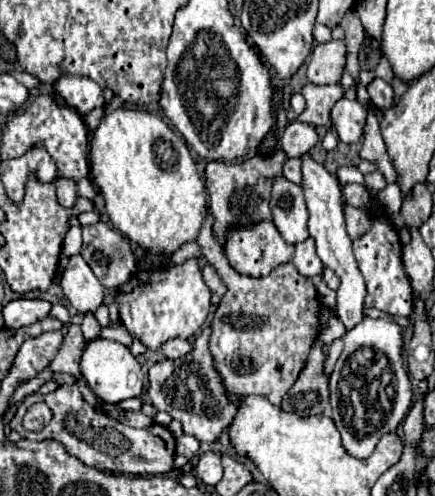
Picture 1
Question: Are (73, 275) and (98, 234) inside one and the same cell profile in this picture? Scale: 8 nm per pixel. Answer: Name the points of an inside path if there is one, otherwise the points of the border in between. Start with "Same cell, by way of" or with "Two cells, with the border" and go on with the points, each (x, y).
Two cells, with the border (80, 255), (82, 255), (82, 258), (90, 266), (96, 278), (100, 280), (108, 291)

